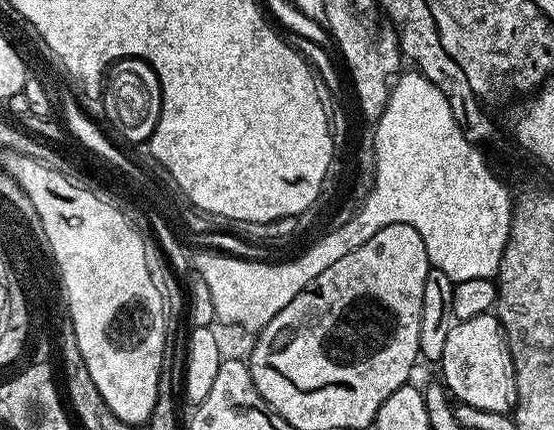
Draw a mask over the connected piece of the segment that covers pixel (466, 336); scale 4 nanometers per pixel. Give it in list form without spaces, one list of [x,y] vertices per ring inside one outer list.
[[[488,314],[452,324],[441,367],[442,383],[460,405],[503,413],[514,409],[517,402],[515,367],[498,316]]]

